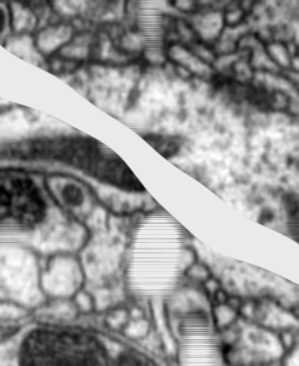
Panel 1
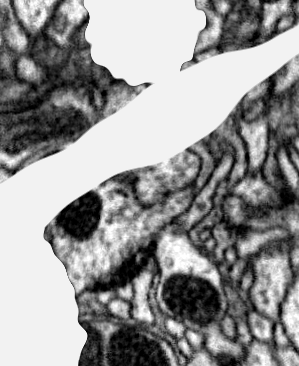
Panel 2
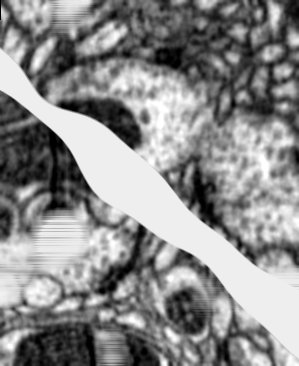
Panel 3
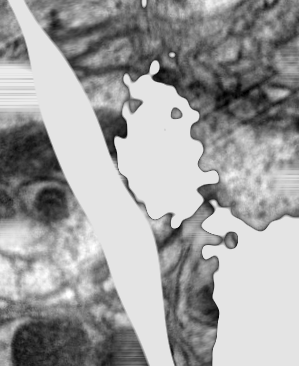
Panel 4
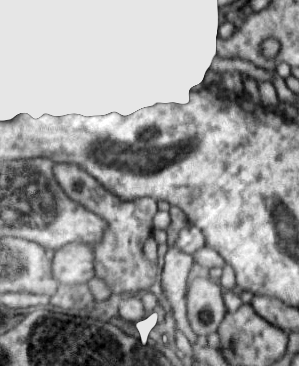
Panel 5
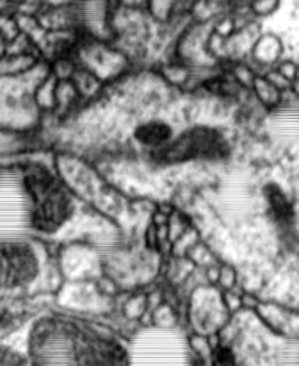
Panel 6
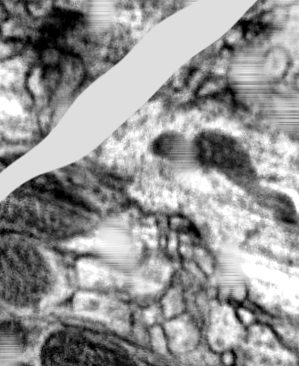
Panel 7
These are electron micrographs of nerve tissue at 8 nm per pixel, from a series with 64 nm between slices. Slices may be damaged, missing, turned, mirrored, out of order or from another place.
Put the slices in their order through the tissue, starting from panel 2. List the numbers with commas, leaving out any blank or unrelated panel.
2, 3, 4, 1, 5, 6, 7

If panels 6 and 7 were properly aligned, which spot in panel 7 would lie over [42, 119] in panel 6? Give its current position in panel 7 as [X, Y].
[32, 108]

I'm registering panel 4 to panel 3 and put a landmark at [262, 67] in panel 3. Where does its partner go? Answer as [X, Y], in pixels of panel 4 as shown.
[255, 90]

